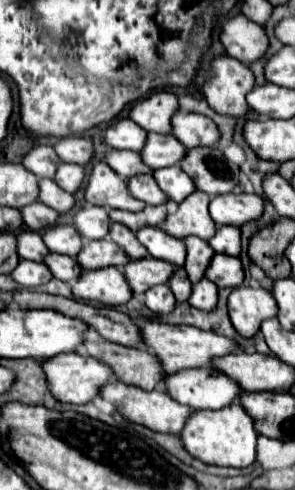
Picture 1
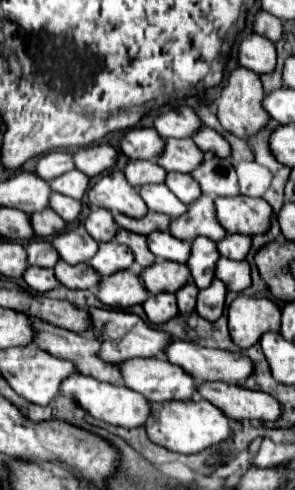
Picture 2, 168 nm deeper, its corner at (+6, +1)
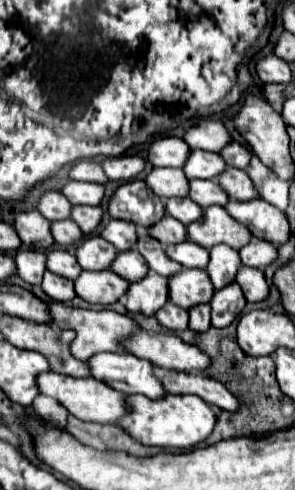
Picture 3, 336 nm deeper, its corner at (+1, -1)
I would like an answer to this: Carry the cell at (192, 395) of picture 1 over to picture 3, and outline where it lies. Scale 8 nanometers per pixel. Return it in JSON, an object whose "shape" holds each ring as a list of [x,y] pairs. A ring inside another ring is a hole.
{"shape":[[[95,353],[87,359],[91,377],[107,383],[115,391],[125,395],[141,393],[149,399],[159,399],[165,395],[159,377],[155,375],[155,365],[137,359],[129,353]]]}

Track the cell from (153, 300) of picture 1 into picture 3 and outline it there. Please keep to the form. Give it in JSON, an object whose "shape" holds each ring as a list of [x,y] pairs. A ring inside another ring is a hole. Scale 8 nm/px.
{"shape":[[[171,301],[157,311],[155,315],[159,319],[159,323],[171,331],[183,331],[187,329],[187,323],[189,323],[189,313],[177,305],[173,305]]]}

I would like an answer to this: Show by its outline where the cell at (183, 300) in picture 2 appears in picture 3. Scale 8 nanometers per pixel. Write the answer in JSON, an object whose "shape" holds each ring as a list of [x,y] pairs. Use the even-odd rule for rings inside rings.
{"shape":[[[197,305],[189,309],[189,329],[205,333],[211,327],[211,307],[209,305]]]}

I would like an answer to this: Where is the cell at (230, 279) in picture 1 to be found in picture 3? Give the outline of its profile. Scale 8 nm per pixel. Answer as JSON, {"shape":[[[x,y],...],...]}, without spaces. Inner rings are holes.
{"shape":[[[241,267],[237,273],[237,283],[241,285],[249,303],[259,303],[259,301],[267,299],[267,295],[269,295],[269,285],[265,281],[263,271],[259,271],[259,269]]]}

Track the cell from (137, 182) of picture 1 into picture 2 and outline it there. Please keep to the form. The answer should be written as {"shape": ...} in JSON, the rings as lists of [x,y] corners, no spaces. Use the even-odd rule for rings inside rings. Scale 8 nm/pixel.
{"shape":[[[164,183],[142,185],[140,187],[140,197],[144,199],[144,203],[148,205],[150,211],[166,213],[170,217],[178,217],[186,211],[186,205],[182,201],[178,201],[178,197]]]}

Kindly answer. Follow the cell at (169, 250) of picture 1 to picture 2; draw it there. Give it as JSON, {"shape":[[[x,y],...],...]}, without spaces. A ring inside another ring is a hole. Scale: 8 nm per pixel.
{"shape":[[[152,231],[148,237],[148,249],[156,255],[156,259],[168,259],[186,263],[186,257],[190,255],[190,243],[170,237],[166,231]]]}

